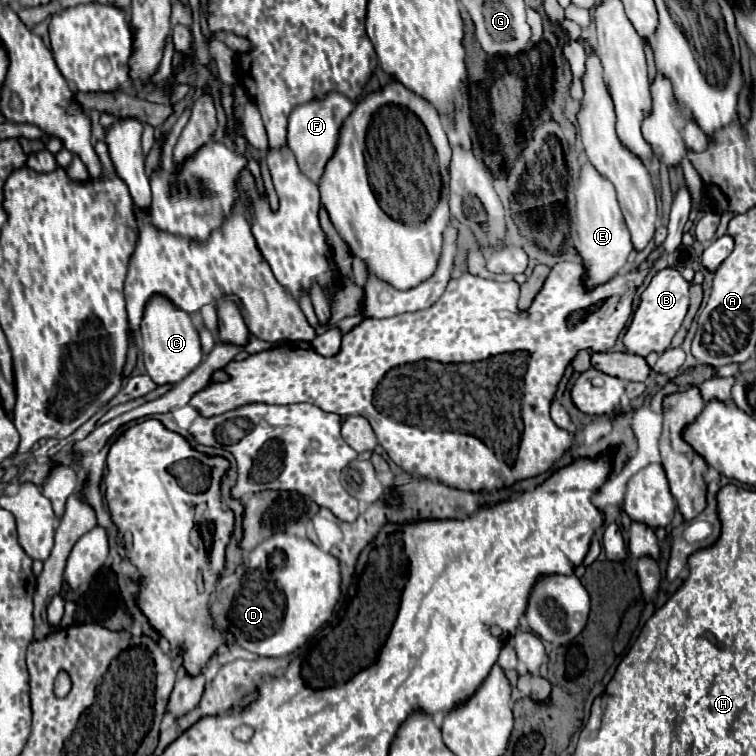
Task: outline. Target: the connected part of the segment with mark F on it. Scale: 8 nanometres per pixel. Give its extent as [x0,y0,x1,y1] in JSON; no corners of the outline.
[286,92,354,184]

